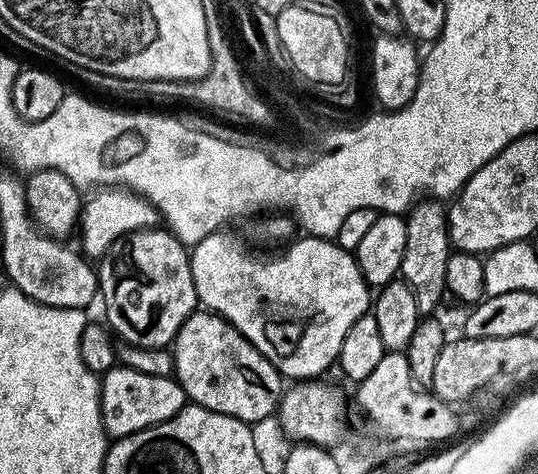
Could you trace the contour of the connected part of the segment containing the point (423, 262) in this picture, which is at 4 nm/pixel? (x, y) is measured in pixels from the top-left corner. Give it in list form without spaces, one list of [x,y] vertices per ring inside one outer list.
[[[424,197],[407,212],[406,215],[406,249],[402,249],[402,265],[399,278],[413,291],[414,300],[421,316],[431,316],[439,305],[440,298],[446,295],[446,261],[453,253],[453,245],[448,236],[448,212],[445,204],[435,197]]]

